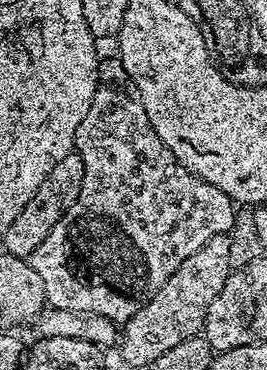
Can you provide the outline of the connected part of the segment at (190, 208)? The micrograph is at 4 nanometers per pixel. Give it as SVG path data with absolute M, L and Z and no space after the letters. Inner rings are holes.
M118 58L99 61L99 81L89 114L85 114L81 126L77 126L74 151L79 153L85 166L81 194L77 194L77 202L73 202L61 222L49 230L49 238L33 250L29 263L41 276L46 303L50 307L126 322L149 302L153 294L157 294L157 290L161 290L161 286L165 286L169 274L173 274L189 254L197 254L209 238L230 233L237 208L224 192L217 190L217 186L193 175L185 165L177 162L169 146L157 138L149 114L145 114L141 90L137 90L133 78L129 78Z

